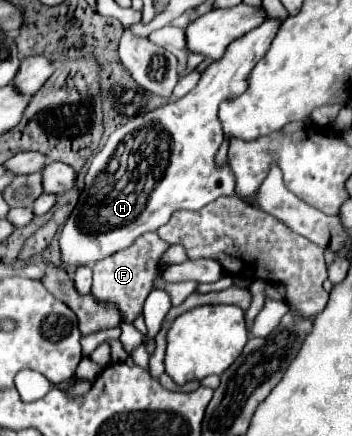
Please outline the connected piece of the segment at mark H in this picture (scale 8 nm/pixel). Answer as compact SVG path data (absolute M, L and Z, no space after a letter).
M269 17L259 27L241 35L225 49L225 55L213 61L201 75L197 87L189 91L185 97L175 99L155 111L147 111L139 117L131 117L125 125L115 129L101 151L93 157L91 167L85 175L85 187L79 195L79 201L69 215L63 231L61 231L61 257L67 265L93 265L97 259L105 259L115 251L129 247L139 235L147 231L157 231L165 225L173 211L189 209L199 211L201 207L213 203L219 197L239 197L235 191L235 175L229 163L217 165L215 155L223 143L221 123L217 119L217 107L223 99L239 95L247 87L247 75L257 65L257 61L269 49L273 37L279 31L279 21Z

